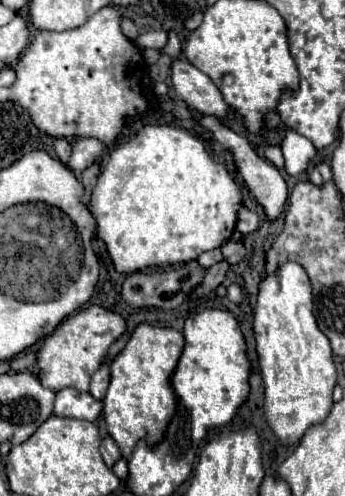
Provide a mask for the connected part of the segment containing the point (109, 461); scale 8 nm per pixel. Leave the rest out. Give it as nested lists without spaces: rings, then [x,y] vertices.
[[[105,438],[105,440],[101,442],[101,456],[103,456],[103,460],[105,460],[105,464],[107,464],[109,468],[113,468],[113,464],[121,458],[119,448],[115,446],[115,442],[113,442],[111,438]]]

